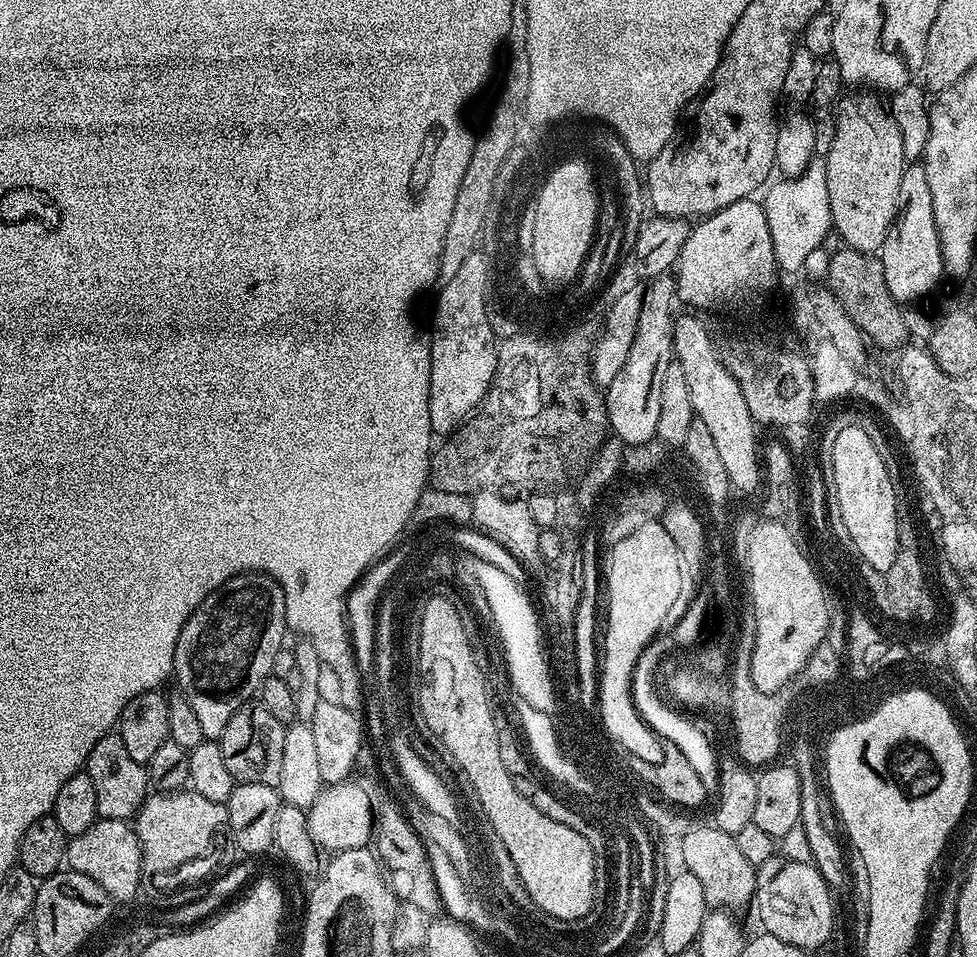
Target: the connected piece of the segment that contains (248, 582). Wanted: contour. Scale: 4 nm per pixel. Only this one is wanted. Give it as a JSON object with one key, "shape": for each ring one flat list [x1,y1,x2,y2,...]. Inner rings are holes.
{"shape":[[244,572,240,576,231,576,197,606,194,614,190,614,186,626,182,626,182,634,178,634,172,666,174,680,180,683,179,695,190,702,202,726,205,740,219,741,222,730,226,730,226,722,230,722,236,711,259,693,264,680,272,675,274,654,285,643,284,632,287,628,282,586,273,576,266,576,263,572]]}

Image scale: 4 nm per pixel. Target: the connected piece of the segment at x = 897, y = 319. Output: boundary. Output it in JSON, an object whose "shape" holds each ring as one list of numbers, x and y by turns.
{"shape":[[840,246,829,256,832,257,828,260,827,288,838,298,843,309,872,344,874,342,880,348,899,349,909,339,904,321,905,309,892,297,886,286,886,274,882,274,879,255]]}

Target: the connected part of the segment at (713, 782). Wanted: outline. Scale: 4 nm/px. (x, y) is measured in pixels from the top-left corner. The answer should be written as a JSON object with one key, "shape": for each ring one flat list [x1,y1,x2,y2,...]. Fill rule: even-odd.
{"shape":[[652,646,640,655,640,661,632,672,632,701,634,706,638,710,640,717,652,727,652,731,661,740,678,746,678,750,682,750,682,754,686,754,690,767,698,773,698,779,702,782,701,789,705,793,718,792,718,778,720,777,718,755,716,756,715,750,712,749,711,742,704,737,704,732,700,729,703,727,699,723,693,722,687,715,668,716,668,708,660,708,660,704,656,704,656,696,654,694,656,688,652,685,652,679,654,678,656,663,661,660,661,657,661,653,656,653,655,647]]}

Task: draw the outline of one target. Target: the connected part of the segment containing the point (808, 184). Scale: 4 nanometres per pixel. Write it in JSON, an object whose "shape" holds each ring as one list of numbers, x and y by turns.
{"shape":[[815,156,798,176,777,181,762,196,766,222,774,243,776,265,783,273,799,273,804,268,804,262,823,247,825,238,833,229,824,159]]}

